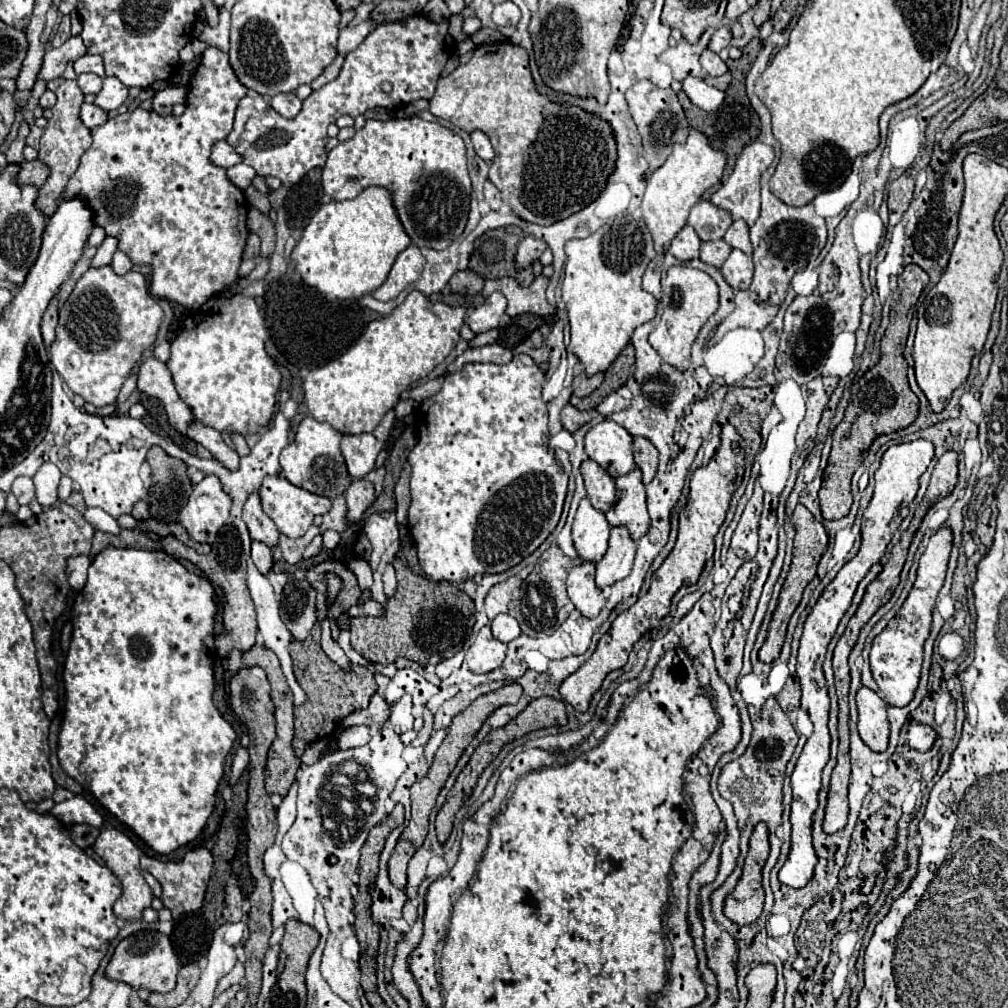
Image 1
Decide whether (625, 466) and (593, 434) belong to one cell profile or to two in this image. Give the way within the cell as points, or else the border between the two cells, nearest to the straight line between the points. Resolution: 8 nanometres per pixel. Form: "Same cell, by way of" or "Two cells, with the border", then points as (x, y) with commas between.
Same cell, by way of (612, 445)

